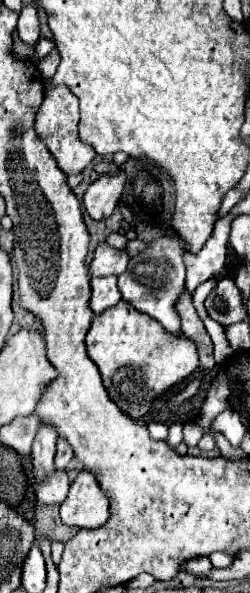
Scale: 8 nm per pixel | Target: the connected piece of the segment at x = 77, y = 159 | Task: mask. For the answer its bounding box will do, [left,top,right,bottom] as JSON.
[36,86,96,174]

